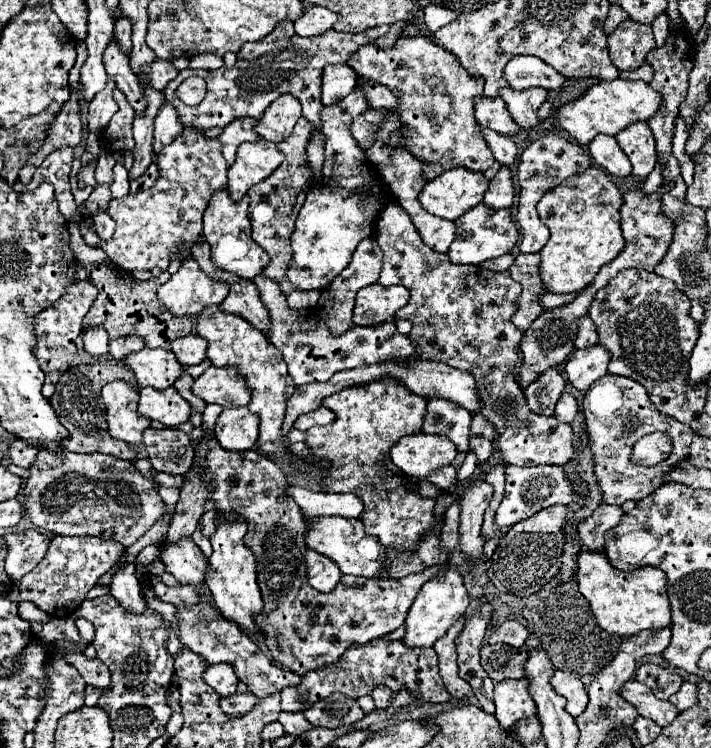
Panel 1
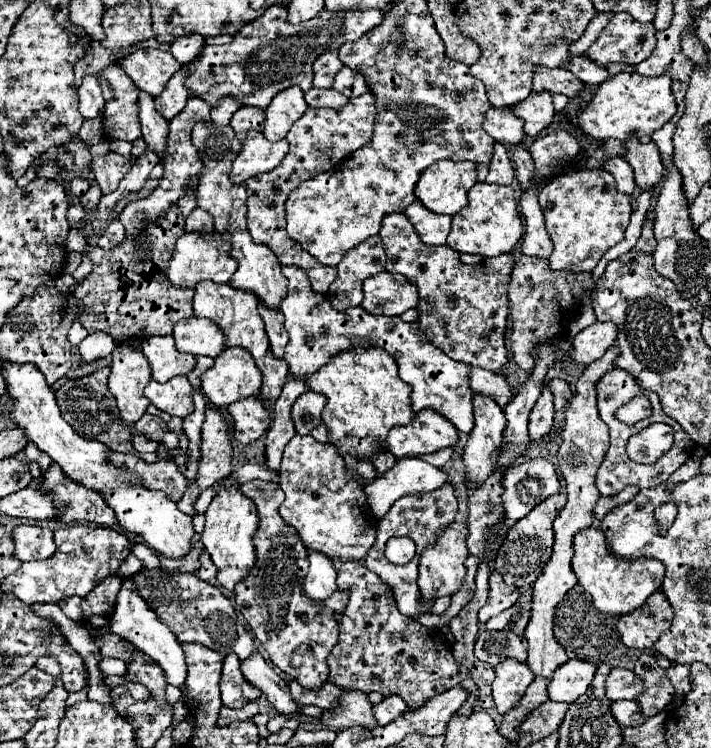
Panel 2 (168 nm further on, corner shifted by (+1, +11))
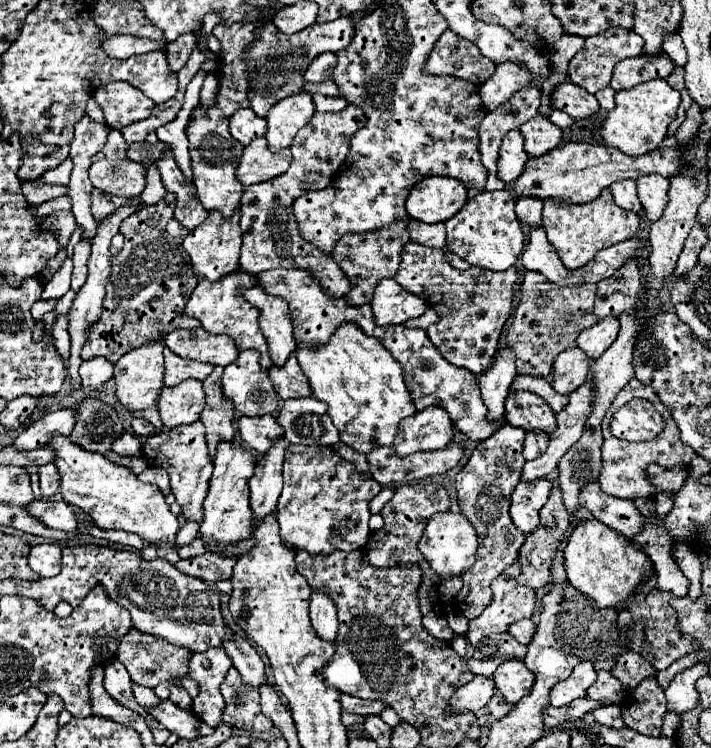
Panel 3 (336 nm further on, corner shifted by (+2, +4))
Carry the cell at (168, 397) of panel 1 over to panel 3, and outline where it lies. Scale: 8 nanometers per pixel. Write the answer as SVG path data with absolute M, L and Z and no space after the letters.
M184 380L180 386L164 388L158 398L158 410L166 428L196 422L204 410L202 382Z

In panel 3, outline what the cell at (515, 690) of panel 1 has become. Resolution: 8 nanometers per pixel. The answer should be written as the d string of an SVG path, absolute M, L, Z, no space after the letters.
M508 660L498 666L494 672L496 688L502 692L504 700L510 704L516 704L522 696L526 696L532 690L534 674L526 668L522 660Z

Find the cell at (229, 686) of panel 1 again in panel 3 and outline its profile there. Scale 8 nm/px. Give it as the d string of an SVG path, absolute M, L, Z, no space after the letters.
M230 668L226 680L220 688L226 708L222 714L222 722L240 728L240 730L252 730L252 732L268 732L272 730L272 720L262 714L260 710L260 696L258 692L252 692L244 680L240 680L240 674L236 668Z

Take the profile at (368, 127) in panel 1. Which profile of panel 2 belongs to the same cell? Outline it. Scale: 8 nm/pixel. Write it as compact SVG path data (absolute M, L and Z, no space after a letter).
M365 93L357 99L351 99L341 109L313 109L309 107L307 113L303 113L287 133L287 141L291 145L289 153L285 155L285 161L273 169L273 173L263 173L261 177L249 179L247 185L247 229L255 243L265 243L273 249L281 265L297 265L305 269L313 291L327 293L329 285L337 277L337 269L321 265L317 259L313 259L301 245L297 245L285 231L285 201L301 181L307 181L309 177L315 177L317 173L333 169L343 157L357 151L359 147L367 145L373 137L373 119L377 115L375 109L375 97L371 93Z

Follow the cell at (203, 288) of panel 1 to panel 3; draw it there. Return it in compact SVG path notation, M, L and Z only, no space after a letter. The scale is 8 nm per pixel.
M240 208L236 214L228 218L220 216L220 212L210 212L208 218L190 232L190 236L184 240L184 248L192 258L192 266L198 278L208 278L210 282L220 280L226 274L232 274L238 270L238 258L240 258L240 246L242 246L242 232L240 232Z

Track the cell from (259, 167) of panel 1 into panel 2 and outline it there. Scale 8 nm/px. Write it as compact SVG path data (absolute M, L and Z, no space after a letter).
M261 131L247 133L247 139L243 141L241 151L233 159L231 181L235 185L241 185L249 177L275 169L287 155L287 151L289 151L289 143L285 139L271 143L269 139L265 139Z

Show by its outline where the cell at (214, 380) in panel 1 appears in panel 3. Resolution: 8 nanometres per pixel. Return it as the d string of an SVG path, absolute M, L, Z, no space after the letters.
M242 350L238 360L224 368L222 390L224 390L224 396L234 402L236 410L242 414L248 414L248 416L272 414L278 406L278 396L268 378L268 370L260 366L260 352L256 352L256 350Z

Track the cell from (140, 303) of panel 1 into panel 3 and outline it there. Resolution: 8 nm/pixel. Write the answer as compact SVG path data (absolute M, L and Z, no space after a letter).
M166 194L156 206L142 206L136 214L120 224L124 248L112 258L112 274L106 284L106 298L100 320L88 330L88 342L82 358L90 360L104 356L116 364L120 356L150 340L164 340L166 334L180 328L198 328L200 322L190 318L184 308L198 280L192 276L192 264L182 248L182 240L190 234L174 218L176 198Z

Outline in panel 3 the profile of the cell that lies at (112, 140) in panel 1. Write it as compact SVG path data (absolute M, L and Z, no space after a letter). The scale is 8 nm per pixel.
M108 82L106 86L100 86L92 96L102 108L106 124L116 130L146 120L156 106L152 100L148 100L148 96L126 82Z

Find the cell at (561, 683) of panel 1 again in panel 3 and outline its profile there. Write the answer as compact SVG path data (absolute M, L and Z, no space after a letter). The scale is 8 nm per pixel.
M580 662L566 680L552 686L550 704L552 706L566 706L576 698L584 698L592 680L596 680L596 670L594 670L592 662Z

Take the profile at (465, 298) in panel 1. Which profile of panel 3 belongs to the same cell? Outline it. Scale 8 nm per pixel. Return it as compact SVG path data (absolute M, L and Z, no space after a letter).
M408 242L402 250L396 282L408 292L424 298L426 304L438 312L440 320L428 326L426 332L440 354L454 366L466 368L472 374L482 374L492 364L502 326L510 316L518 272L516 268L488 272L486 268L472 266L468 270L456 270L444 258L444 250Z

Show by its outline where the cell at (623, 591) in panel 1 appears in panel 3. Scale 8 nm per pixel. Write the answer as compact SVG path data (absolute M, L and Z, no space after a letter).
M596 518L578 522L578 526L568 536L568 544L564 548L564 568L568 582L602 608L628 600L642 580L648 578L654 570L652 560L634 542L624 540L620 532L600 524Z

